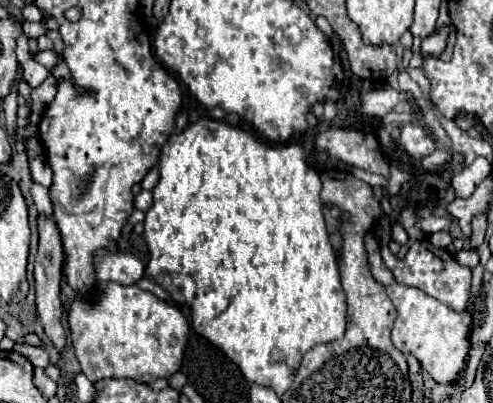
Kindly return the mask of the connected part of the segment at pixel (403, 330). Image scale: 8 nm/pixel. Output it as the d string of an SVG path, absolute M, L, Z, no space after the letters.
M373 235L365 237L365 247L369 253L369 267L371 273L377 281L381 281L387 289L387 295L391 297L395 309L397 309L397 321L394 322L391 338L394 346L403 353L415 355L423 369L437 381L437 383L453 383L461 375L465 367L467 353L471 351L471 341L467 337L471 329L471 313L469 311L453 311L445 303L429 297L421 289L415 287L405 287L395 283L391 277L391 271L385 269L381 255L379 255L379 245L373 239Z

